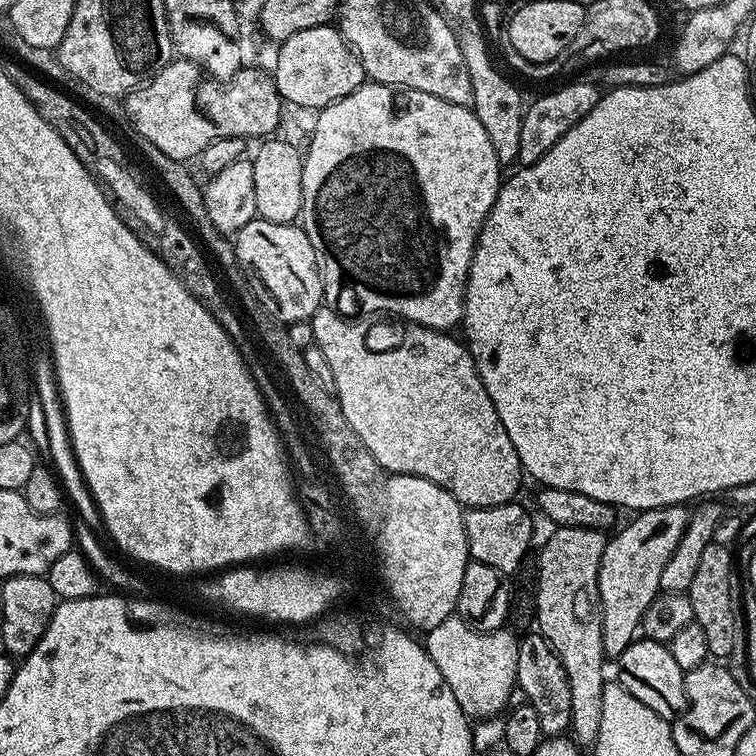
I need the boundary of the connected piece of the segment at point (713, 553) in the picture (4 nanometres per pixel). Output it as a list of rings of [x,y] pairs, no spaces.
[[[708,544],[706,550],[702,550],[702,558],[698,558],[698,571],[686,593],[694,606],[695,623],[706,630],[706,646],[712,658],[724,658],[720,656],[730,655],[739,644],[741,647],[746,632],[742,584],[736,581],[736,564],[732,561],[732,552],[733,549],[726,545]]]

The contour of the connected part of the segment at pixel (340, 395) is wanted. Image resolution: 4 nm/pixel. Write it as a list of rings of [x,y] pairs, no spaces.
[[[322,306],[312,316],[310,323],[313,341],[318,346],[318,350],[326,354],[326,362],[330,362],[330,374],[334,374],[336,387],[334,400],[338,405],[339,415],[343,416],[345,422],[352,427],[354,434],[362,438],[366,450],[374,454],[381,469],[388,474],[410,474],[418,478],[426,478],[445,488],[465,509],[513,503],[517,499],[516,491],[520,488],[520,476],[522,477],[518,450],[514,450],[514,442],[510,442],[510,434],[506,434],[506,426],[502,426],[502,418],[498,418],[498,410],[494,410],[494,402],[490,402],[490,394],[486,394],[486,386],[482,386],[482,378],[478,374],[474,358],[468,352],[467,347],[459,339],[456,341],[447,331],[405,323],[400,326],[404,328],[396,332],[396,348],[371,348],[368,345],[368,335],[372,332],[372,324],[368,320],[371,319],[342,316],[333,308]]]

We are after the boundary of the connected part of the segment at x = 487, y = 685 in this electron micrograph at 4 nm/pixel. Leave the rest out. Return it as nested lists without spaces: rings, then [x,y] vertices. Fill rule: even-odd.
[[[453,614],[429,629],[425,636],[427,653],[449,683],[464,713],[471,719],[481,720],[497,717],[505,711],[504,706],[515,691],[517,676],[519,639],[511,629],[481,633]]]

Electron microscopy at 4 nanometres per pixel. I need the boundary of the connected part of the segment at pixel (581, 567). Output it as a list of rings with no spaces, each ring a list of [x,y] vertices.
[[[559,527],[554,538],[538,552],[535,627],[551,642],[570,678],[570,736],[584,750],[595,744],[602,723],[606,657],[602,646],[598,570],[602,550],[607,545],[605,533],[598,529]]]

